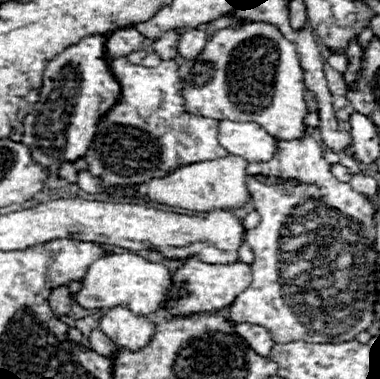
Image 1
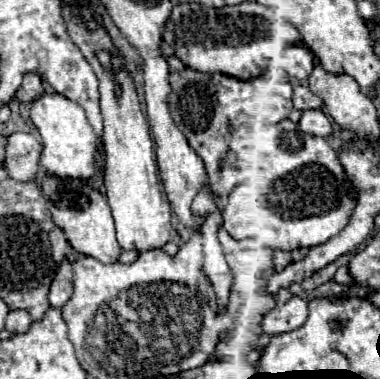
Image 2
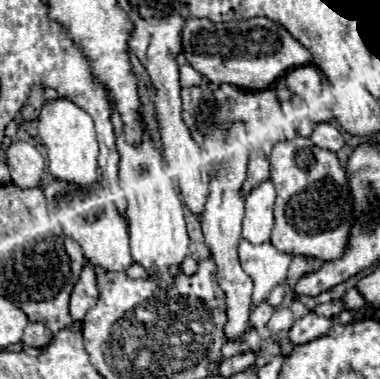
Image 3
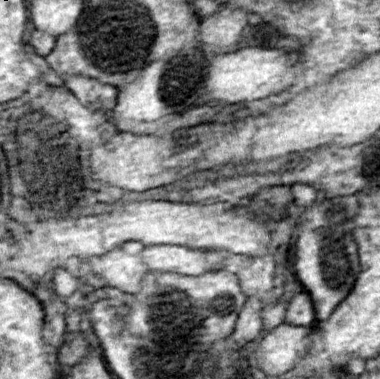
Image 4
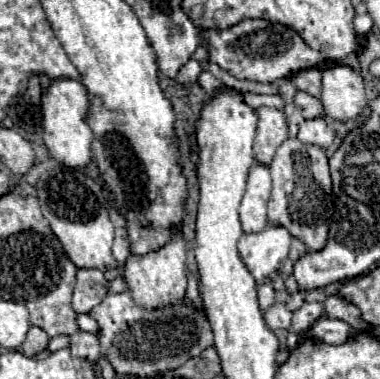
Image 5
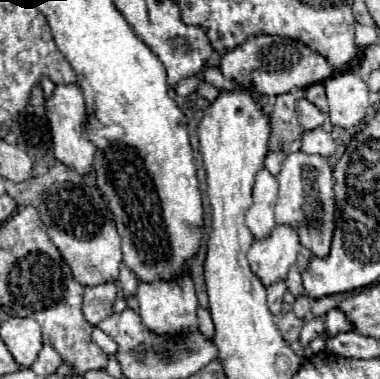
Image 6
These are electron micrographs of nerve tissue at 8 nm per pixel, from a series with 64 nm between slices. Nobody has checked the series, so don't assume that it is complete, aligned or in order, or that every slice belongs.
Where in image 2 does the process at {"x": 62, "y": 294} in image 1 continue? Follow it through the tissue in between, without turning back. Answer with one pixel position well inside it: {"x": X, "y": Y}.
{"x": 32, "y": 86}

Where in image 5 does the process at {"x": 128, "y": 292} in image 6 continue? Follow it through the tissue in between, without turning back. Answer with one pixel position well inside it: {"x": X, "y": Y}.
{"x": 121, "y": 252}

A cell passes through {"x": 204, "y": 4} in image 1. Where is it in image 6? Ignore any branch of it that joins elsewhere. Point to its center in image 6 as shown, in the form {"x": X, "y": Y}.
{"x": 347, "y": 94}

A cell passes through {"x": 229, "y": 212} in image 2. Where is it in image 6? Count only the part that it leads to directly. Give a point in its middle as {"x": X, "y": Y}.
{"x": 261, "y": 219}

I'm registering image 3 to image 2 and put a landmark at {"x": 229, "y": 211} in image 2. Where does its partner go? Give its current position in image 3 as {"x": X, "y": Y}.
{"x": 244, "y": 221}

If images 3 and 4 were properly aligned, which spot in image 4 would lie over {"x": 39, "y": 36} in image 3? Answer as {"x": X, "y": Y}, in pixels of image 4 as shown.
{"x": 348, "y": 51}

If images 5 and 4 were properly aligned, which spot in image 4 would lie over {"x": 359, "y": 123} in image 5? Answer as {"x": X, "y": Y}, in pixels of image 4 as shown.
{"x": 261, "y": 364}

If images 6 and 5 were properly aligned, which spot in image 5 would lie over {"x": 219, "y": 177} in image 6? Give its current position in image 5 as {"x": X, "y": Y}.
{"x": 212, "y": 163}

